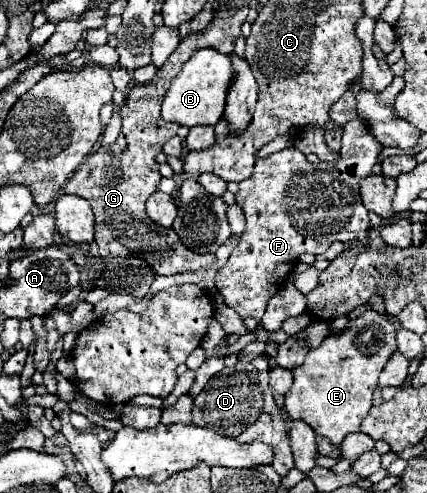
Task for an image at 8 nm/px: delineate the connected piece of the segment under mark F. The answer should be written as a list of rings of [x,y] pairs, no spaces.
[[[360,119],[346,123],[338,161],[314,165],[304,153],[290,147],[258,159],[254,173],[240,181],[236,205],[244,211],[246,229],[214,281],[226,305],[242,319],[262,319],[268,299],[276,295],[280,281],[290,275],[290,265],[302,253],[322,255],[334,241],[370,247],[370,221],[360,201],[360,181],[372,175],[382,147],[362,123]]]

